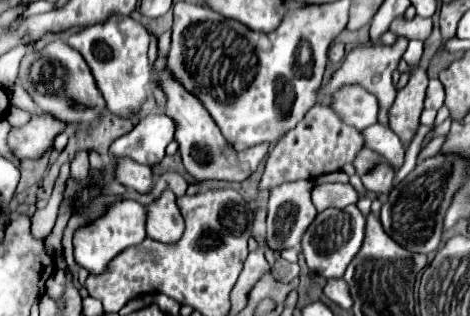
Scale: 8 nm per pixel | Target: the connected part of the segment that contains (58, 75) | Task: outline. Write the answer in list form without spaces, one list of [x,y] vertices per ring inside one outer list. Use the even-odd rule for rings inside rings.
[[[53,40],[43,50],[27,52],[21,58],[17,82],[29,92],[33,102],[43,112],[53,114],[59,120],[77,122],[77,124],[79,122],[91,124],[91,122],[97,122],[103,114],[105,100],[103,100],[103,96],[95,84],[95,78],[93,78],[89,66],[85,64],[83,56],[77,50],[73,50],[69,44],[65,44],[63,40]],[[73,102],[83,104],[85,110],[73,110],[73,106],[71,106]]]

